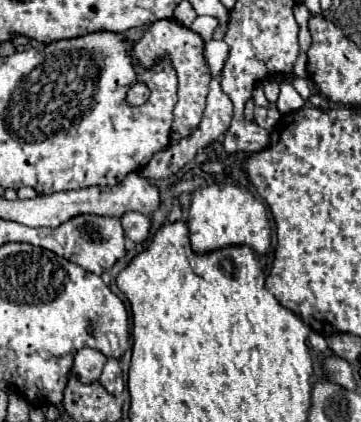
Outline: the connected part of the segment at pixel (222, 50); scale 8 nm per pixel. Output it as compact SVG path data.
M209 40L209 42L205 44L205 60L207 60L213 76L219 76L223 64L225 64L225 60L227 60L227 54L229 54L229 46L227 46L223 40L221 40L221 42Z

